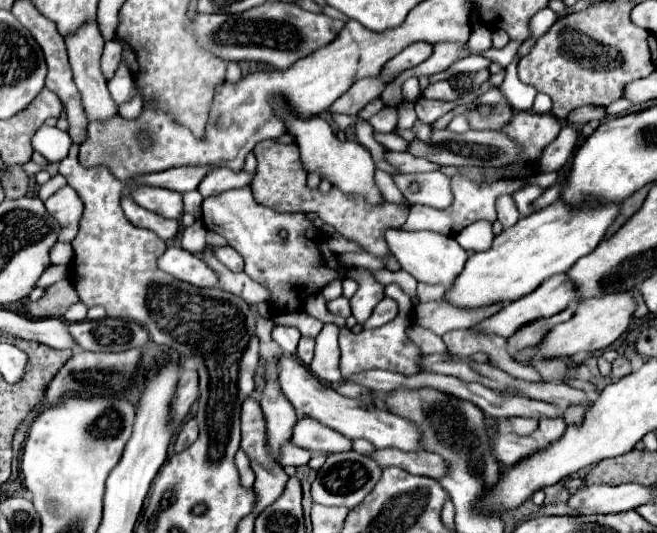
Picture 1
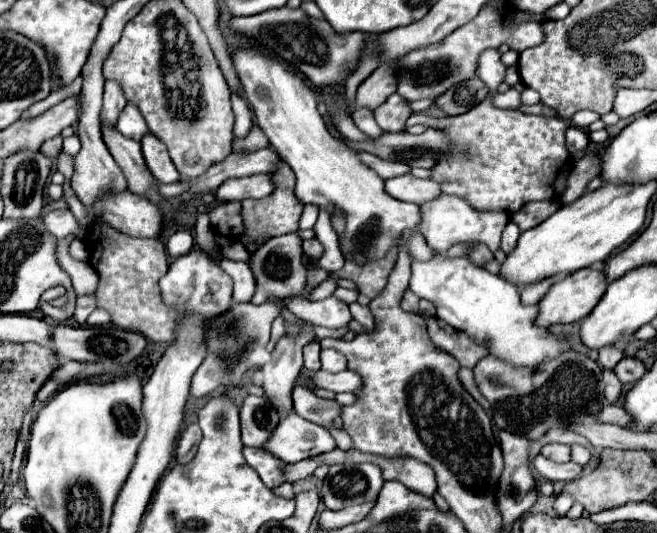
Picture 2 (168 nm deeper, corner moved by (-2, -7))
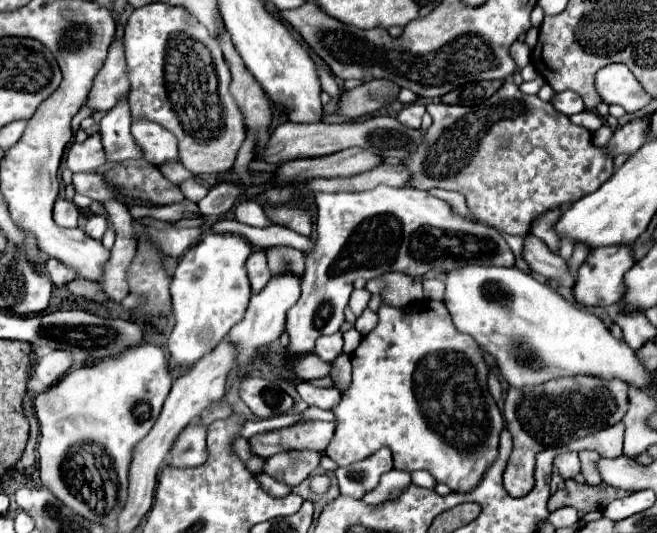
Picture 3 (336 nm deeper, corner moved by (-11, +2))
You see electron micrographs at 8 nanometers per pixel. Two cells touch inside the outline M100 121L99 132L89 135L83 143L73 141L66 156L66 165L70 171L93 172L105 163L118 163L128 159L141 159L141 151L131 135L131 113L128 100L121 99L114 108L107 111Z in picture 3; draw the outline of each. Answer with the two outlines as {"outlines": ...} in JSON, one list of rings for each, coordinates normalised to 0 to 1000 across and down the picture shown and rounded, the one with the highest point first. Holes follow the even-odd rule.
{"outlines":[[[[181,188],[160,216],[151,231],[151,251],[161,291],[160,306],[215,298],[215,283],[199,253],[202,227],[195,188]]],[[[151,248],[135,253],[126,268],[111,265],[100,293],[100,310],[107,321],[142,323],[160,308],[161,291]]]]}

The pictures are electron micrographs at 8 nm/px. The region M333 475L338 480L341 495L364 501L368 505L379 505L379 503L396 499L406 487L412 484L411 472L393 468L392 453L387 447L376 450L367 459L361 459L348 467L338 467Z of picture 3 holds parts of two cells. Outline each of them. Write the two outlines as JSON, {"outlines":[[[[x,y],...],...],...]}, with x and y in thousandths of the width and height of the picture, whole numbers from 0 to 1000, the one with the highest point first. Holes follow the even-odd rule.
{"outlines":[[[[589,839],[572,844],[559,861],[530,876],[514,876],[507,891],[514,901],[518,927],[549,938],[572,916],[584,887],[598,878],[597,850]]],[[[597,878],[595,884],[581,891],[572,916],[554,929],[549,940],[560,947],[577,947],[577,944],[607,932],[624,908],[627,908],[626,886]]]]}

